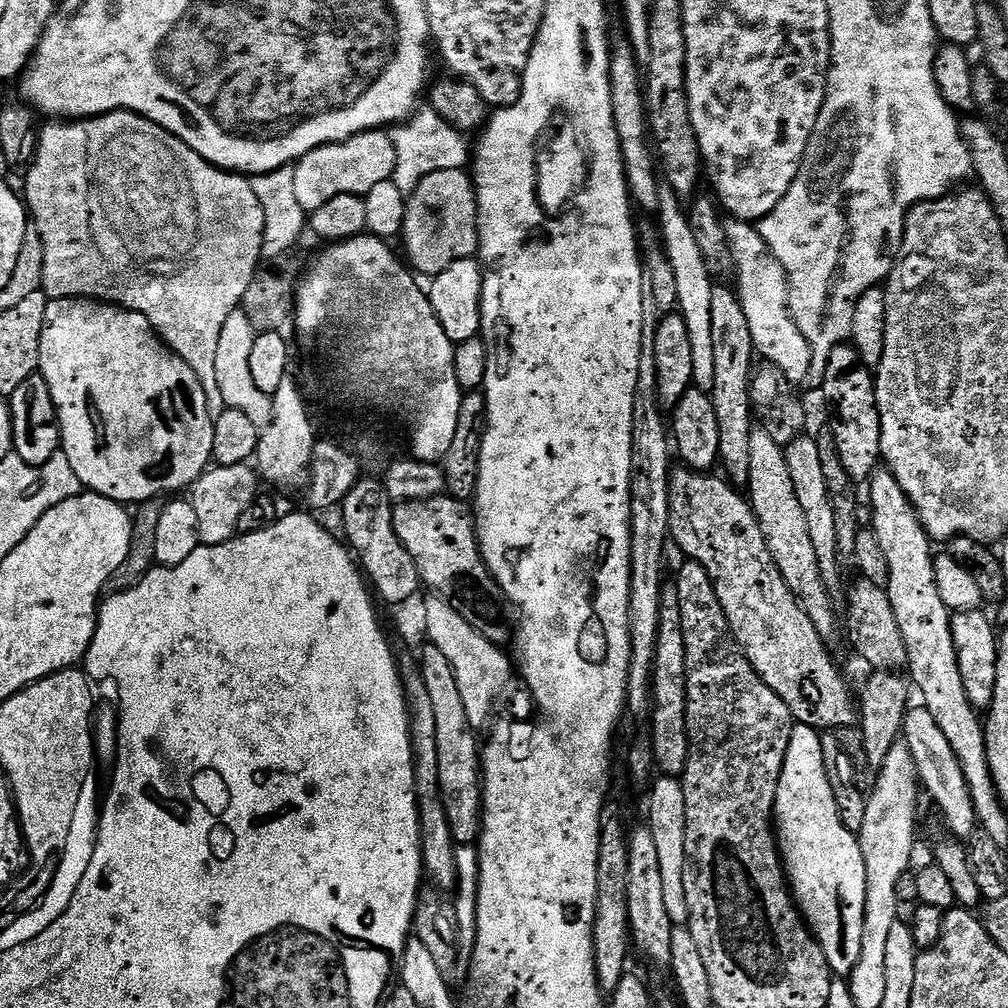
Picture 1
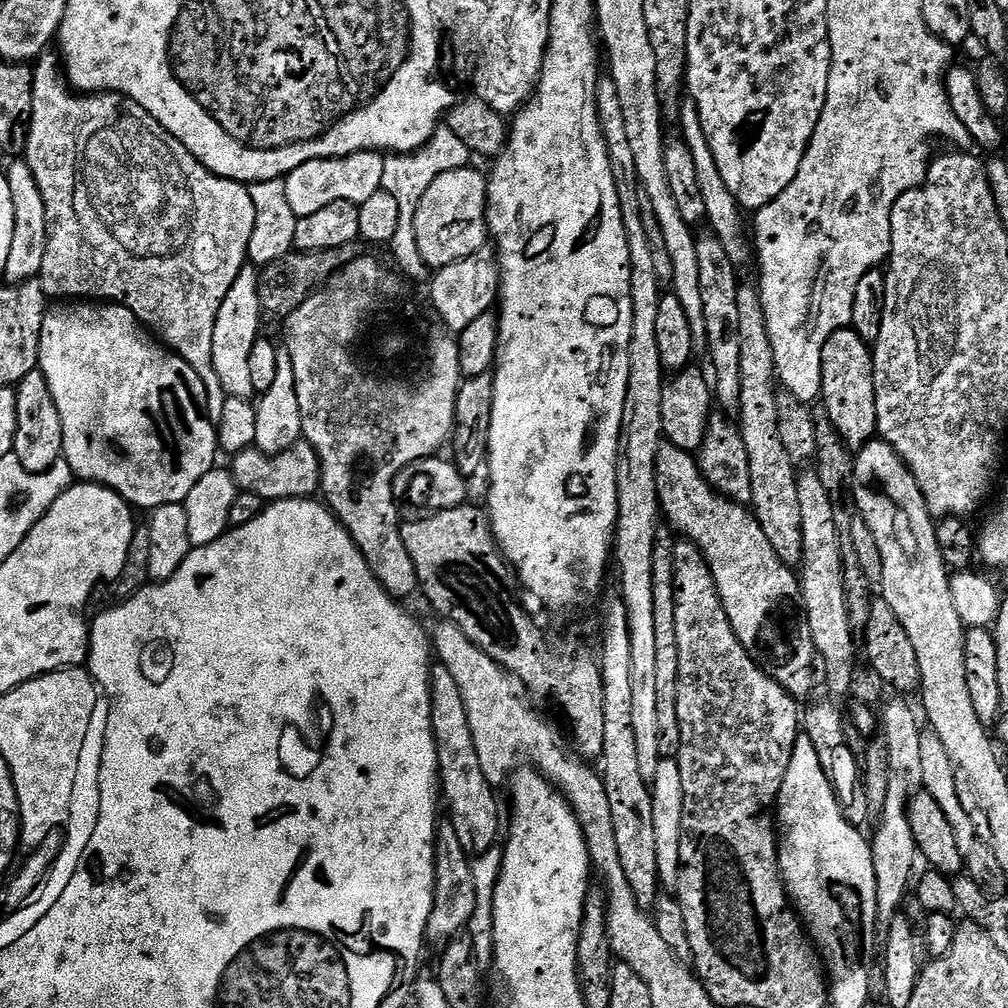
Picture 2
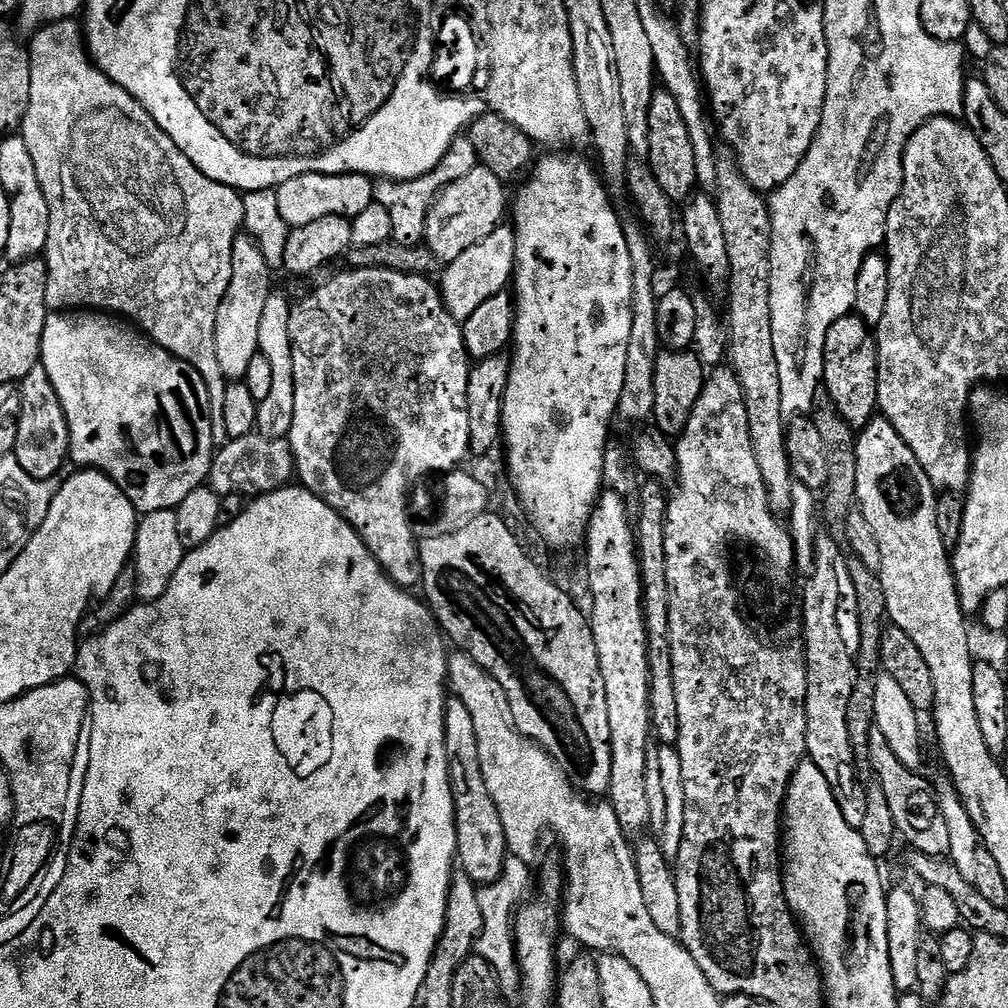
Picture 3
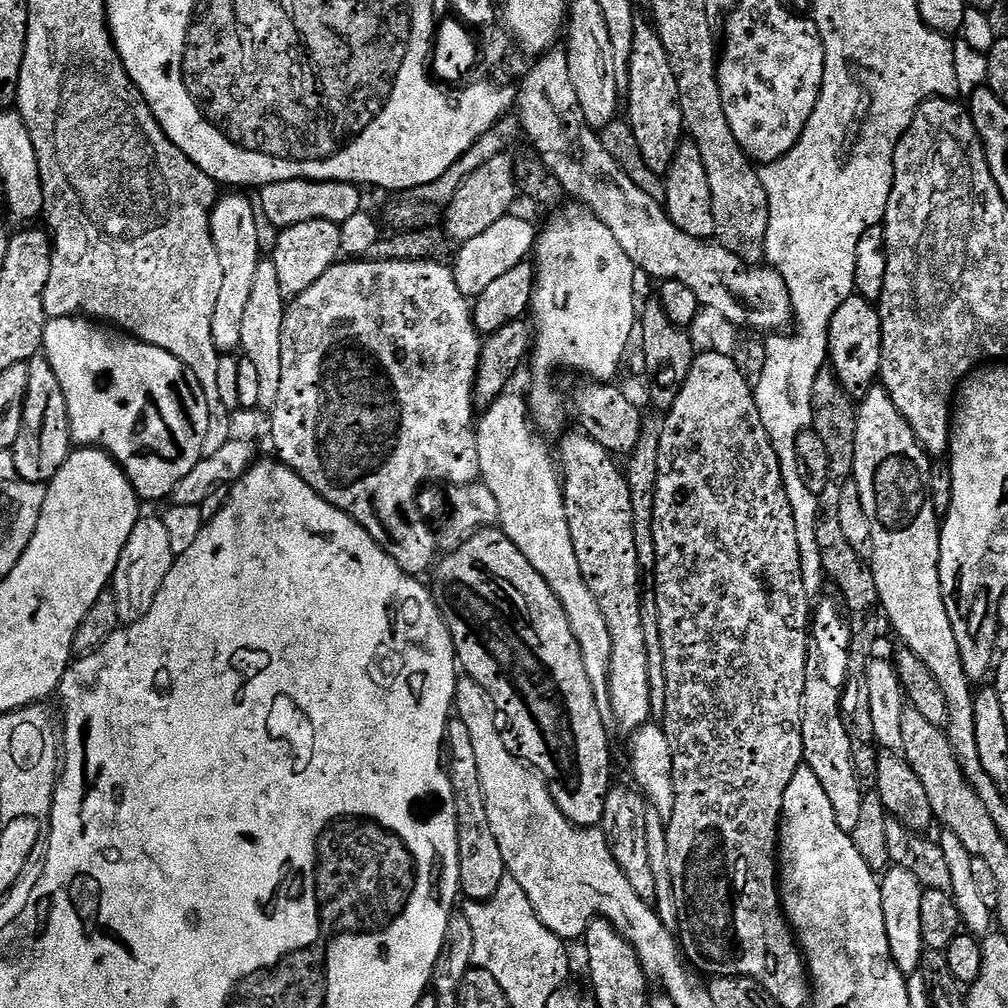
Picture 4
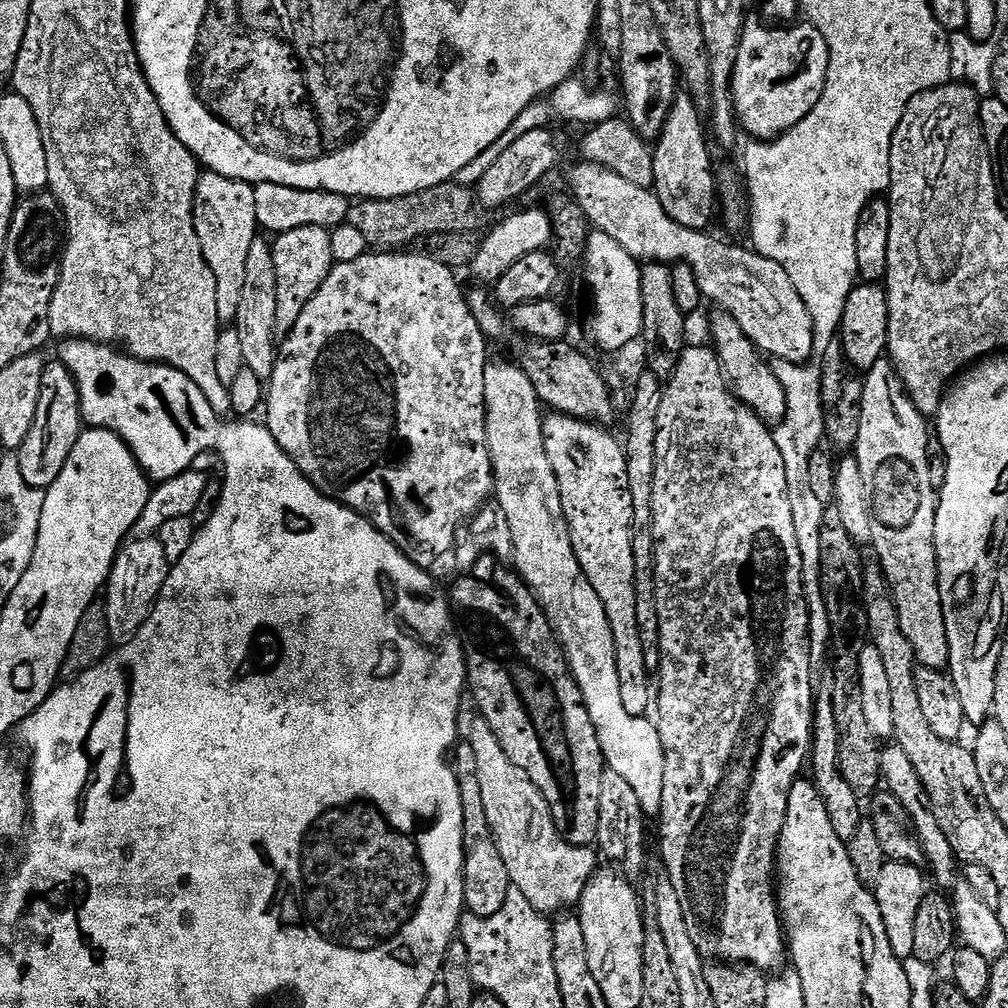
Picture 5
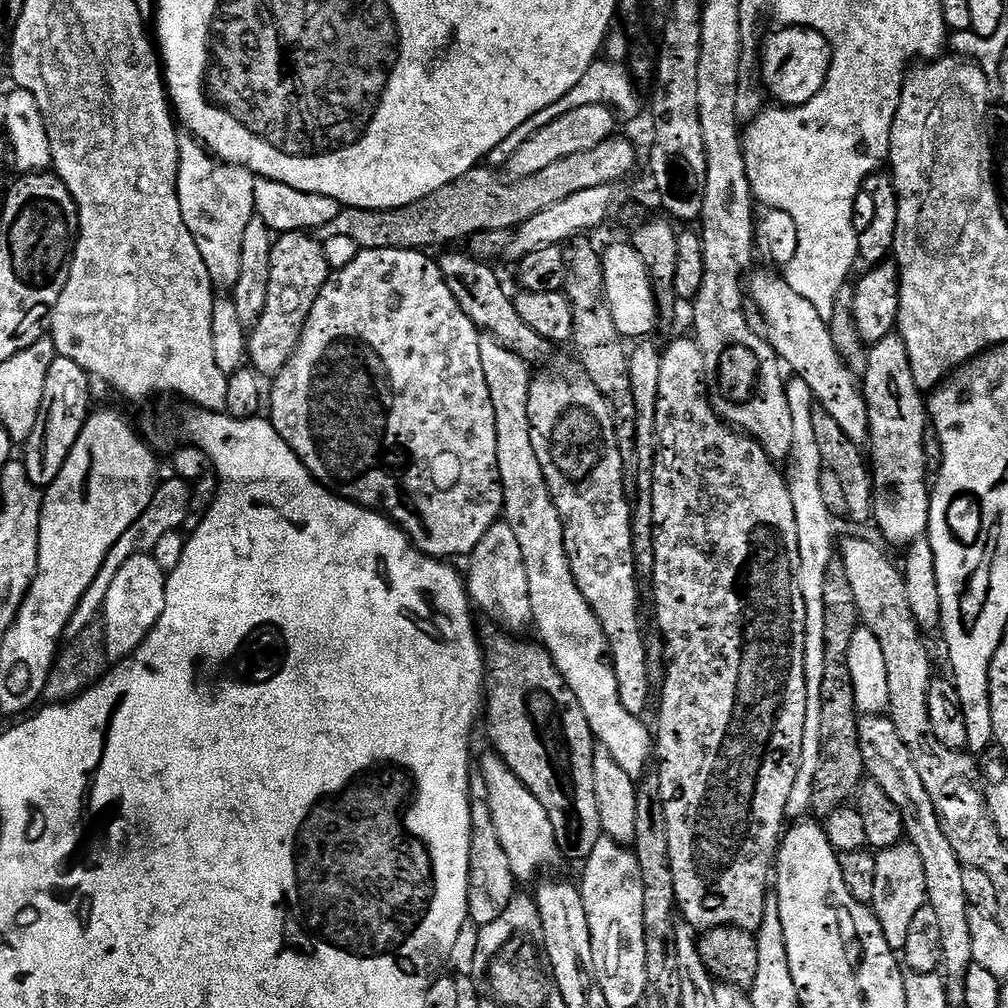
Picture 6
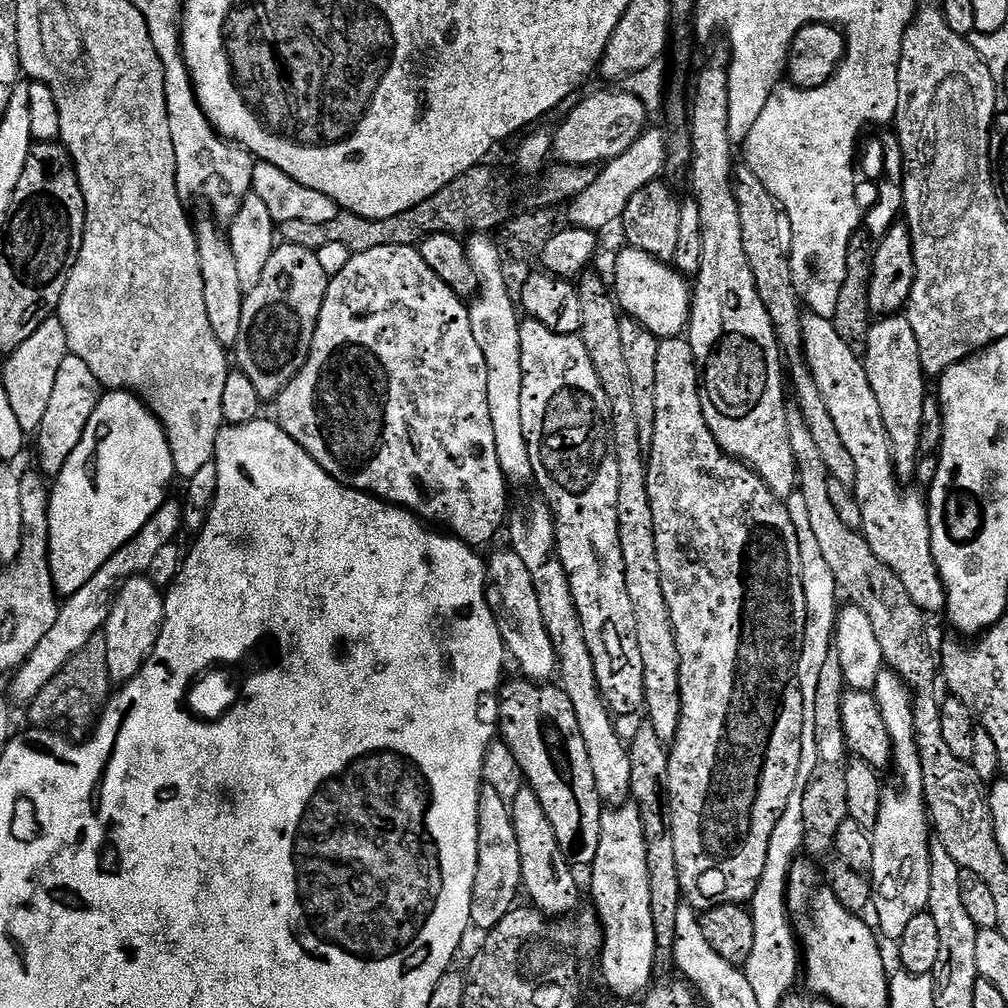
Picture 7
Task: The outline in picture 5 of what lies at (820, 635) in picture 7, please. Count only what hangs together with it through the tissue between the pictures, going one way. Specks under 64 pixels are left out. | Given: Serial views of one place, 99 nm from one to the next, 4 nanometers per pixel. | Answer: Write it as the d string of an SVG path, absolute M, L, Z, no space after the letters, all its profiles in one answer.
M780 362L775 365L775 370L778 382L782 382L784 387L788 409L783 421L775 425L774 435L778 450L782 450L782 462L786 462L786 482L792 493L794 518L801 529L812 527L815 529L822 520L822 505L820 499L814 494L814 490L810 490L808 471L810 470L810 458L818 451L825 439L824 407L820 401L822 368L816 362L803 364Z

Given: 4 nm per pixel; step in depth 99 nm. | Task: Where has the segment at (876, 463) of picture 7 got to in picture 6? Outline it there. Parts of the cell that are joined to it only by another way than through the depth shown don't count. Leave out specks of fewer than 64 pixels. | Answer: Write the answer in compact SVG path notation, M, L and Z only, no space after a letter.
M760 272L753 278L752 284L750 280L746 292L751 303L753 300L757 310L764 315L762 332L768 345L776 351L776 355L787 367L789 364L796 371L793 373L799 379L804 380L806 386L810 386L813 401L819 402L830 414L830 418L834 418L834 422L842 426L842 434L846 434L846 438L850 438L855 444L863 445L869 439L868 403L864 400L864 393L858 383L858 378L850 371L847 362L838 354L838 350L834 350L834 338L830 338L827 319L818 310L814 310L814 306L810 306L810 302L802 298L802 294L794 294L794 290L790 290L783 275L767 276L766 273Z

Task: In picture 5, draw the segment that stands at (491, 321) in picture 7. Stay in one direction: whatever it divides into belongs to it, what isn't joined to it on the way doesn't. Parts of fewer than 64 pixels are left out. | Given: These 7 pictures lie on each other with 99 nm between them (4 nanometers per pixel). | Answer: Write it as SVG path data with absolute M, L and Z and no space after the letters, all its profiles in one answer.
M492 362L484 369L484 405L488 411L494 500L502 506L502 514L506 514L510 522L515 567L520 579L532 589L533 596L548 615L553 633L564 649L568 671L580 687L590 722L594 722L605 765L634 789L645 817L656 818L662 810L662 738L648 716L629 714L626 706L622 706L614 634L602 598L598 598L594 586L590 586L574 554L568 523L564 521L558 478L550 466L550 458L546 458L542 403L530 378L515 363L509 363Z

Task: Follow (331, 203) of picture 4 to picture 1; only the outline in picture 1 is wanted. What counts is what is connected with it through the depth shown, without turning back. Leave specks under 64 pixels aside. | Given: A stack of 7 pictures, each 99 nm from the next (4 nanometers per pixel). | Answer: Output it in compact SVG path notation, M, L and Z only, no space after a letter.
M373 130L371 132L359 132L349 140L340 140L336 144L323 144L321 148L315 148L310 154L306 154L294 165L294 191L298 203L308 214L318 210L330 202L330 198L338 198L338 194L354 194L364 197L372 187L378 186L378 182L386 182L392 179L396 169L396 151L391 135L384 130Z

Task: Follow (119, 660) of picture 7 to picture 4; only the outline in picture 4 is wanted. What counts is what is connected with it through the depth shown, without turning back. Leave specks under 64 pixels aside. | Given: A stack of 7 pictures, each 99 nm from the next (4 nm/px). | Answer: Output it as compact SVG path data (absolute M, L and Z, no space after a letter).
M141 515L140 521L130 530L130 538L122 550L122 558L118 558L116 573L112 576L110 591L116 600L117 618L121 625L139 624L140 619L148 613L158 590L162 590L162 582L166 582L166 574L170 574L170 566L174 557L170 550L170 537L166 535L166 526L159 515Z

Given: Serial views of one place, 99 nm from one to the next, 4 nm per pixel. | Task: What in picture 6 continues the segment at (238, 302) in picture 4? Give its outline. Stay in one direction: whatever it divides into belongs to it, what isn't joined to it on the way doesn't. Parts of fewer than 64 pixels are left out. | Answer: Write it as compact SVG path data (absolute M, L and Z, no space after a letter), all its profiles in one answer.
M180 136L178 202L182 206L186 230L190 230L198 246L198 254L202 254L206 262L213 289L235 288L242 274L242 241L246 235L246 226L250 226L256 216L256 182L257 177L243 164L226 164L205 148L195 136Z

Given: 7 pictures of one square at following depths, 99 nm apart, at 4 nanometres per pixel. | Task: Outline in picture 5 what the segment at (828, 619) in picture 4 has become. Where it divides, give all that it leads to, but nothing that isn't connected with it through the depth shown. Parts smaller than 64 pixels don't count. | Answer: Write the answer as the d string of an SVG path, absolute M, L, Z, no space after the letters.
M829 693L817 695L813 705L812 746L810 749L811 779L820 792L820 798L826 806L826 814L830 816L830 826L834 826L834 834L842 841L850 841L858 834L857 823L861 819L861 797L846 782L840 772L840 735L836 715L834 714L832 698Z

